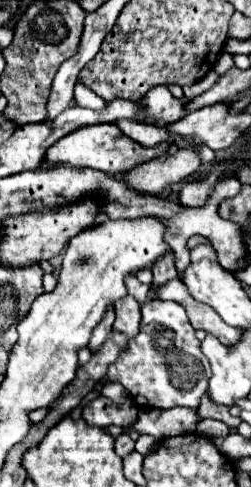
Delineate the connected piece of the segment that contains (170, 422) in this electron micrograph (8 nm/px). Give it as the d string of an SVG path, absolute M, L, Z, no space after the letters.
M175 407L175 409L167 409L167 411L141 409L137 415L137 421L123 431L125 433L137 431L139 435L149 433L157 439L163 439L163 437L193 433L197 423L199 423L197 409L183 409L183 407Z

